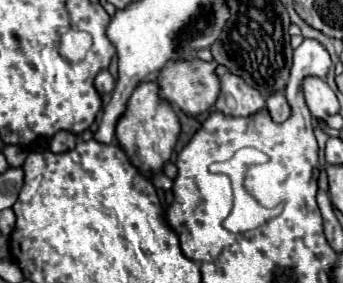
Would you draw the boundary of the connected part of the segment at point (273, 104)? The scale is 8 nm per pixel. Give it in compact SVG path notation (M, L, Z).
M272 94L268 100L266 100L266 106L268 106L268 112L272 116L274 122L284 122L288 116L290 116L290 106L284 98L284 94Z

